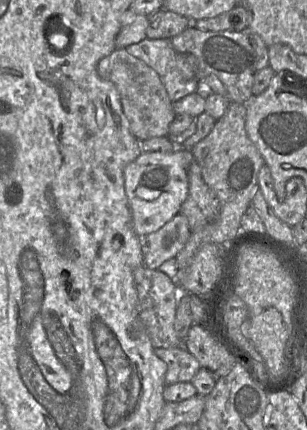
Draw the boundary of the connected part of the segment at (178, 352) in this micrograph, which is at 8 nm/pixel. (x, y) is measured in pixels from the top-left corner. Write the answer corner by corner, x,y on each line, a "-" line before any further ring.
184,346
155,348
154,351
167,364
166,385
191,382
201,367
198,360

